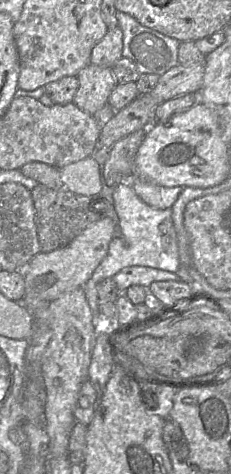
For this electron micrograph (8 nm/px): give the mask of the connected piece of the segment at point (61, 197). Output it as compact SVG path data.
M101 178L102 190L93 196L75 195L69 190L54 190L43 185L31 189L32 200L36 212L38 240L42 252L51 252L67 246L90 224L103 218L110 218L115 226L119 224L119 217L115 209L113 188L110 188Z

